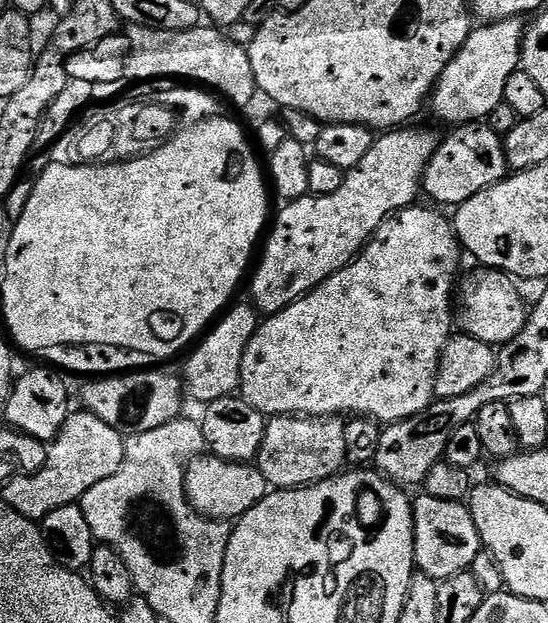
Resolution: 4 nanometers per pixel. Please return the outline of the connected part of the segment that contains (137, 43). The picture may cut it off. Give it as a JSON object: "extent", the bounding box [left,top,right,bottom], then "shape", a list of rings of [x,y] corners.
{"extent":[131,24,257,102],"shape":[[[200,24],[192,30],[140,30],[138,26],[131,30],[134,39],[134,54],[131,55],[131,74],[146,77],[150,74],[191,74],[191,78],[203,78],[203,82],[215,82],[219,90],[227,90],[235,102],[252,102],[257,98],[257,87],[253,76],[253,64],[249,64],[247,46],[238,46],[231,38],[226,38],[224,31]]]}

